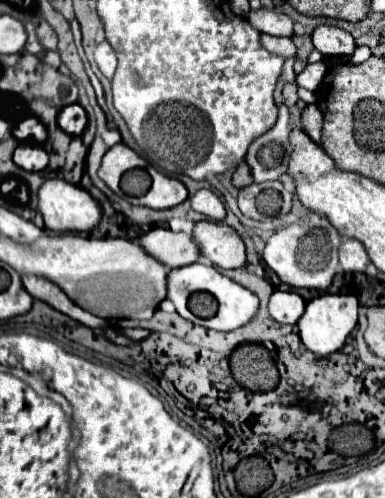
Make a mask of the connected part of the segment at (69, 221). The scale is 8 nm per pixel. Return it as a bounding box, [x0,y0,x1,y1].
[38,178,102,232]

